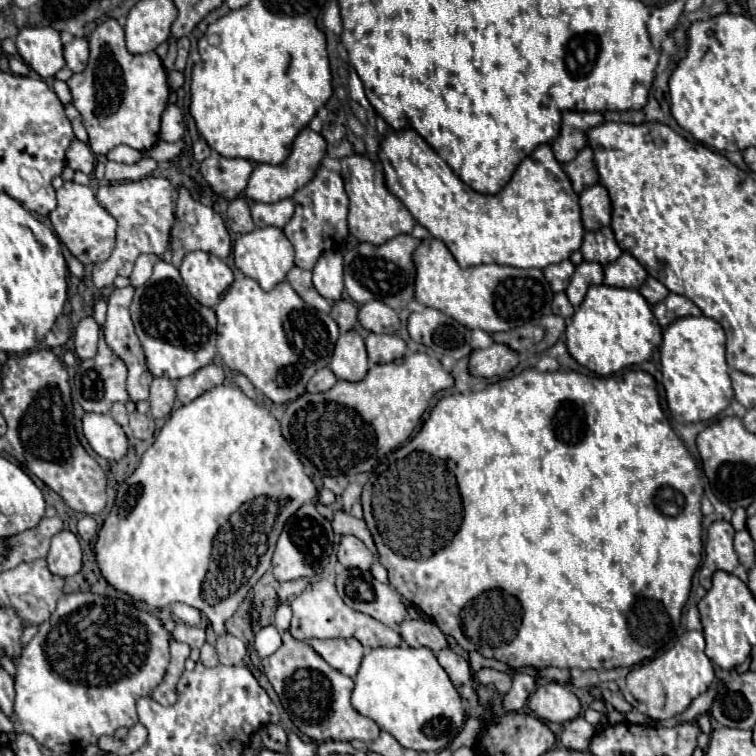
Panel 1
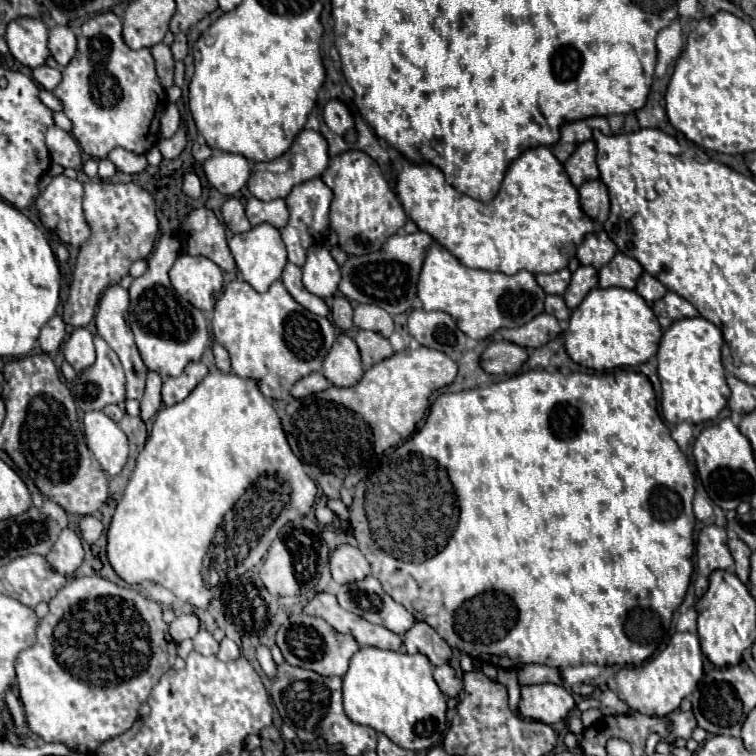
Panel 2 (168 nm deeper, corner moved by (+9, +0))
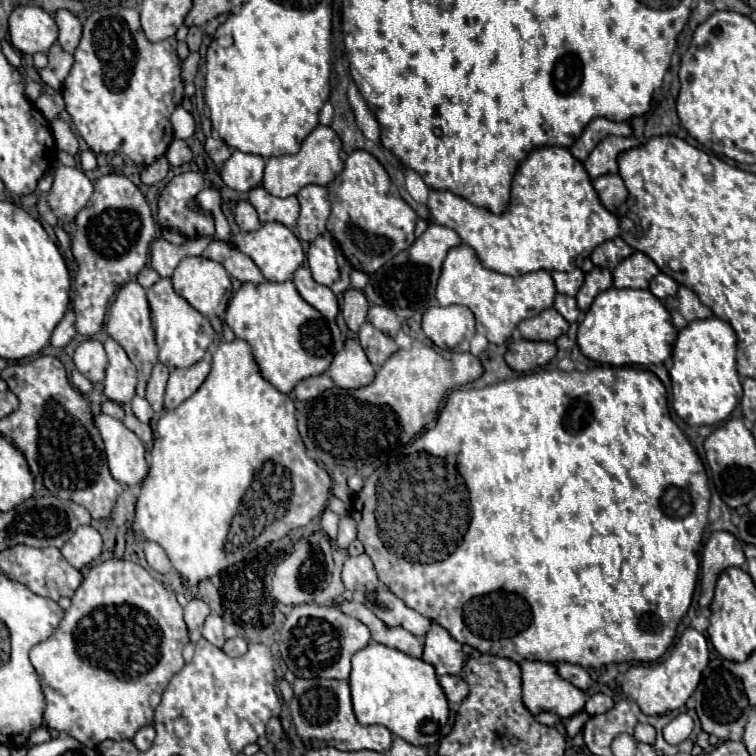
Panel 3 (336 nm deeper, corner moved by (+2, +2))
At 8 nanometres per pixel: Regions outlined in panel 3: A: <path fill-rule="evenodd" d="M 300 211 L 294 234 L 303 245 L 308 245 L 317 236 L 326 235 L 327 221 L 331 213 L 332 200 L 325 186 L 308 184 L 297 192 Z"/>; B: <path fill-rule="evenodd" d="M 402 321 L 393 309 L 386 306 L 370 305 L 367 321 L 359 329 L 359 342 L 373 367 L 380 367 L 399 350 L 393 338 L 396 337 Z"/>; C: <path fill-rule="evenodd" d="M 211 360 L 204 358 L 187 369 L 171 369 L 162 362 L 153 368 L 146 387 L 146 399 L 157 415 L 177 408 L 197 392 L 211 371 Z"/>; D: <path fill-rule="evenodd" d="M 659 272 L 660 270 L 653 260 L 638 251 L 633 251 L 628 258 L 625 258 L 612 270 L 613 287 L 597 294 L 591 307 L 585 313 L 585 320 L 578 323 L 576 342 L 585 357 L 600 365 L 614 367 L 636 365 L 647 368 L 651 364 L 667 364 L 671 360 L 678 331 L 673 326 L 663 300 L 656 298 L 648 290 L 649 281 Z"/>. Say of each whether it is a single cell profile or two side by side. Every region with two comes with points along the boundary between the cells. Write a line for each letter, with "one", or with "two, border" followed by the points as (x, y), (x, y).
A: one
B: two, border (367, 321), (380, 329), (392, 338)
C: two, border (170, 370), (163, 395), (163, 407), (165, 409)
D: two, border (613, 287), (630, 287), (647, 289)

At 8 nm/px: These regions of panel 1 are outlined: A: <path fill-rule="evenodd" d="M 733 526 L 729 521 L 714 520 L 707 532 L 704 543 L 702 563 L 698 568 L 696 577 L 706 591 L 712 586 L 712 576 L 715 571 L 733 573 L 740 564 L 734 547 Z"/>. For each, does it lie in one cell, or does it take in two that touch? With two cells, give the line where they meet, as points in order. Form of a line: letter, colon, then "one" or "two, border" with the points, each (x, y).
A: one

